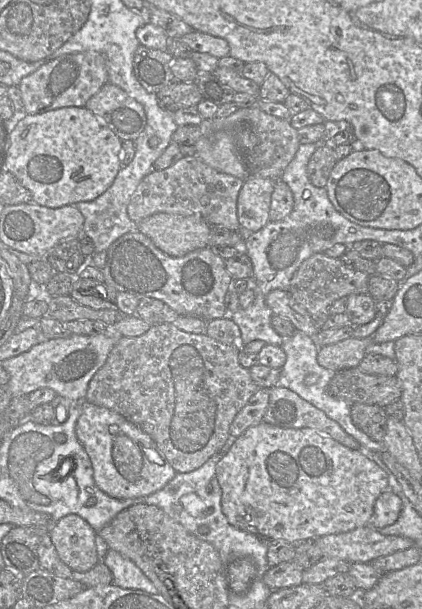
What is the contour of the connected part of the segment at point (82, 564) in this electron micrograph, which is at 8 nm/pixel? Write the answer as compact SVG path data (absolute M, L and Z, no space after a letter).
M69 514L53 523L49 535L60 561L70 569L86 572L98 563L96 535L80 516Z

